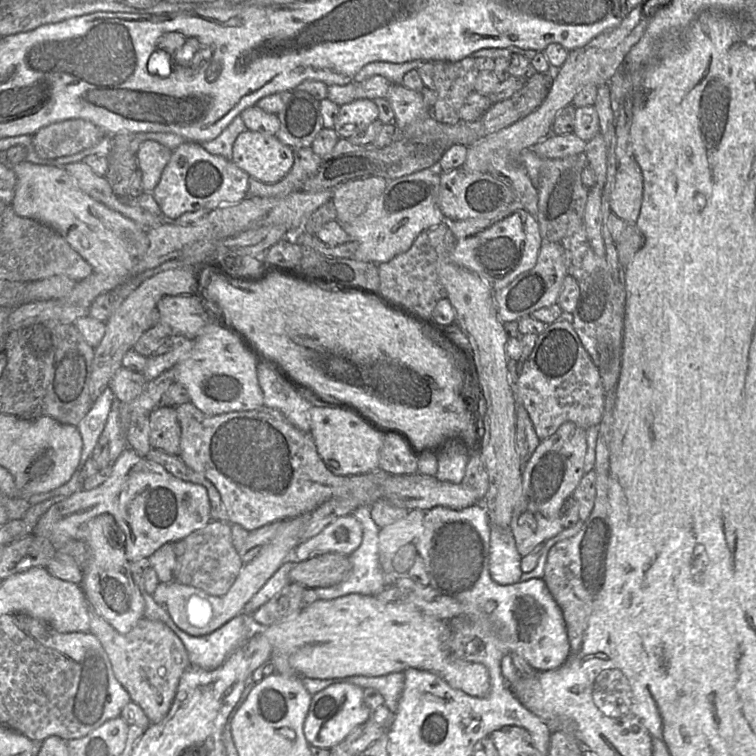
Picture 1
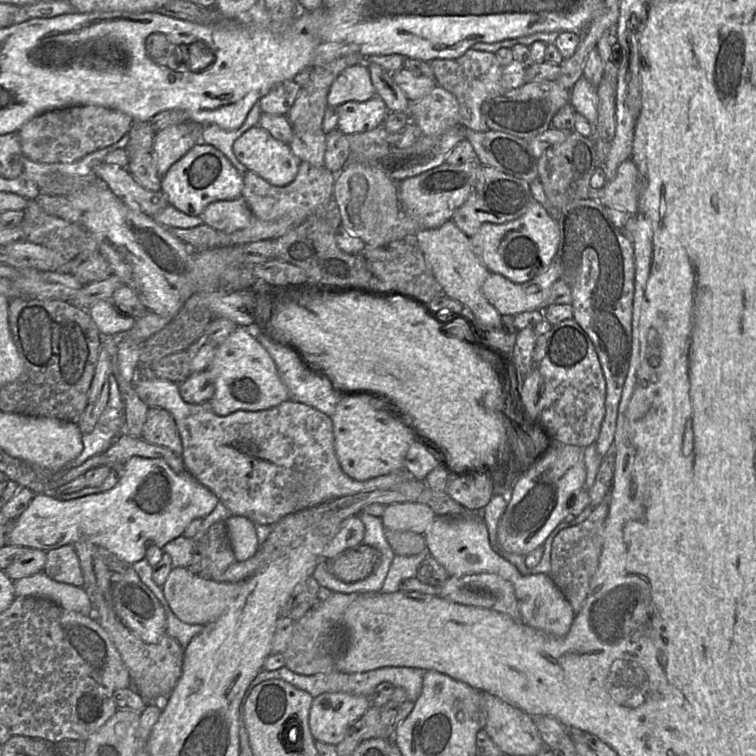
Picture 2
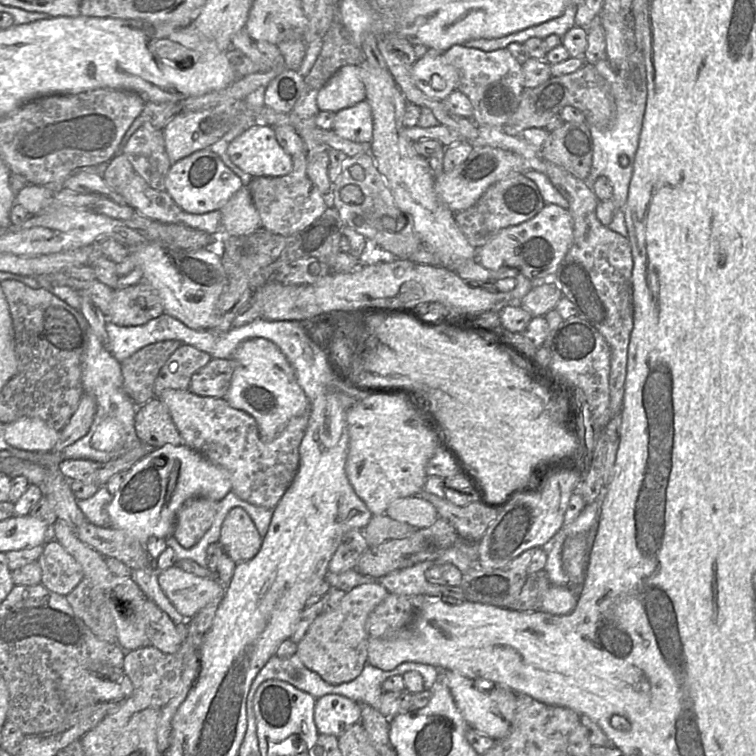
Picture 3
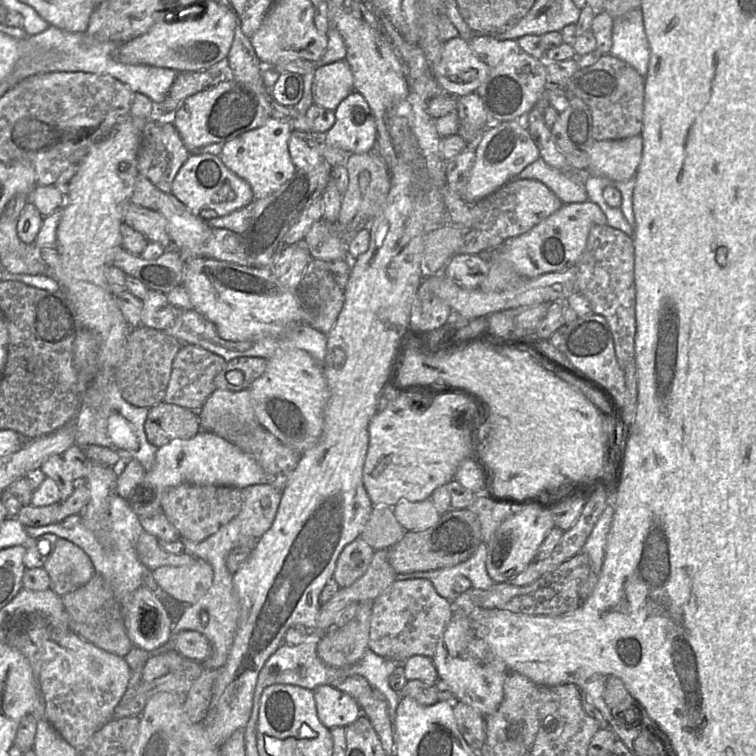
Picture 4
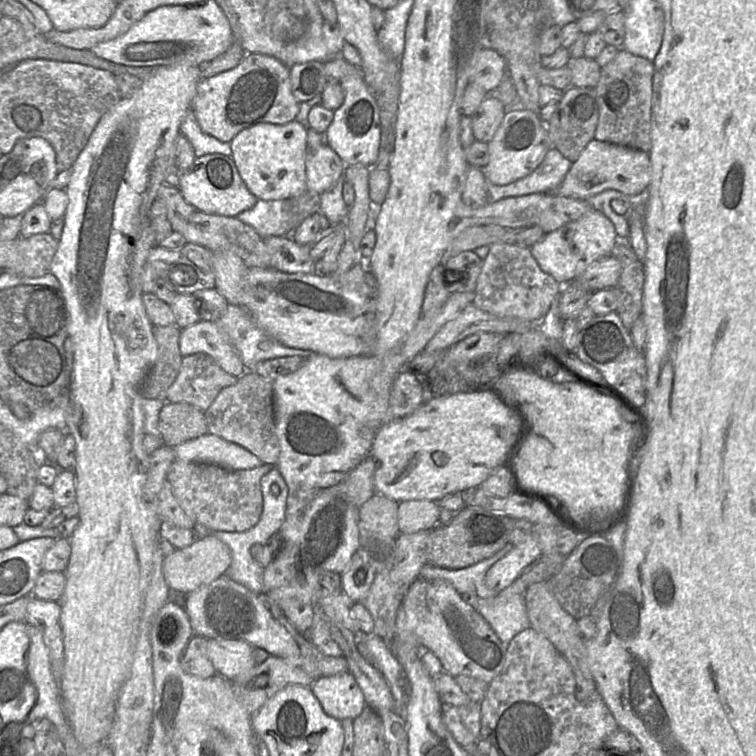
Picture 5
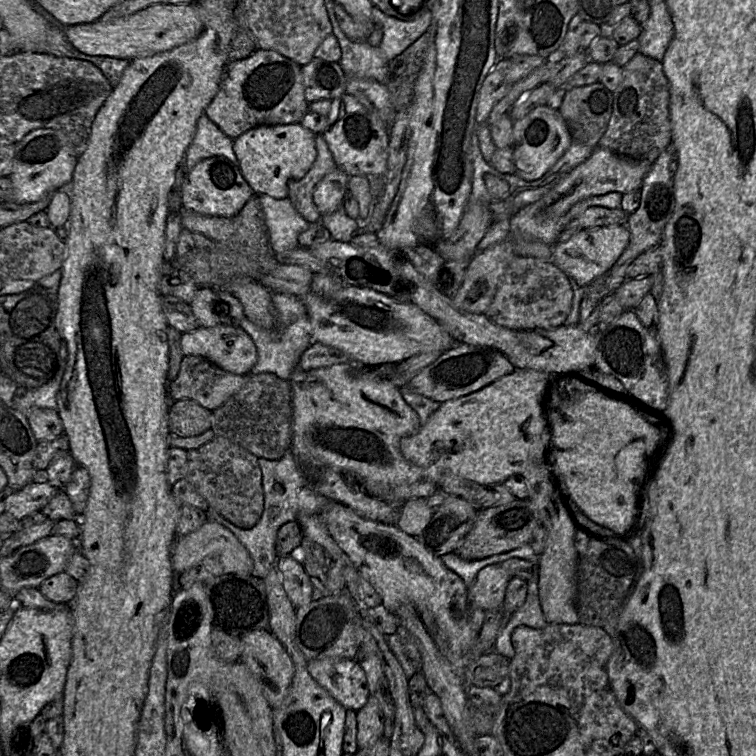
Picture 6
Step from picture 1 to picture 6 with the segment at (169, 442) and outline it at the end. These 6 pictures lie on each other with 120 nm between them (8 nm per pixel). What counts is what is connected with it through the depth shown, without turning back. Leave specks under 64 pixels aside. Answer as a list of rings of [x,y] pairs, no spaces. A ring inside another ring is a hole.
[[[191,399],[171,401],[169,430],[179,437],[198,436],[212,426],[212,411]]]

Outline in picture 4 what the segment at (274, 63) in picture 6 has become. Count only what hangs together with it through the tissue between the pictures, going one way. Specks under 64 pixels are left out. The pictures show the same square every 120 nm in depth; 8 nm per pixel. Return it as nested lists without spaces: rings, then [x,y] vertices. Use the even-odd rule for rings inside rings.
[[[224,80],[187,97],[170,121],[189,150],[213,143],[225,143],[240,134],[262,126],[270,117],[273,99],[269,91],[257,93],[234,80]]]

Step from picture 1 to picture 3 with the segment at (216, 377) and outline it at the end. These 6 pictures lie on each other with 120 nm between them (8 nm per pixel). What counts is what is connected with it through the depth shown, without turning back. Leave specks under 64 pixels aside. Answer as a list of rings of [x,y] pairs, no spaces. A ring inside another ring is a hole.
[[[262,338],[246,340],[237,348],[232,358],[238,362],[238,367],[233,374],[229,390],[224,399],[230,406],[245,411],[254,417],[265,440],[272,440],[277,437],[292,418],[310,409],[312,403],[299,385],[293,367],[273,342]]]

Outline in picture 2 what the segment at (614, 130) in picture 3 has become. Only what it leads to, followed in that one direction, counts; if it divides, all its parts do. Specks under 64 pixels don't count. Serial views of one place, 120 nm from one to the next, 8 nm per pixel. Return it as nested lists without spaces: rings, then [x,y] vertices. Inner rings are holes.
[[[582,75],[571,90],[570,104],[576,112],[582,114],[592,127],[591,139],[595,139],[598,122],[598,93],[597,87],[593,86]]]

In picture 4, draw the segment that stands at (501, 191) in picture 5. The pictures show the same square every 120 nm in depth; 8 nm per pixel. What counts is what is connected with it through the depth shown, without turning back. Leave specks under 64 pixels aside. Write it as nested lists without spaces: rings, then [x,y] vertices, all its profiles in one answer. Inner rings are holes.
[[[541,157],[510,181],[519,179],[533,179],[543,183],[563,204],[584,202],[588,199],[583,178],[557,170],[549,166]]]

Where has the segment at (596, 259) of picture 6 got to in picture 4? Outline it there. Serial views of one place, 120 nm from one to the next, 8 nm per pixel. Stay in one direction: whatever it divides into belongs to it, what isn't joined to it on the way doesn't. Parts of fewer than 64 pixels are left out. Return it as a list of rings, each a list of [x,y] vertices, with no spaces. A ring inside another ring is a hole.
[[[589,200],[563,204],[529,231],[505,240],[497,252],[522,277],[534,278],[546,273],[565,271],[575,265],[581,256],[589,231],[594,225],[607,225],[606,216],[597,204]]]

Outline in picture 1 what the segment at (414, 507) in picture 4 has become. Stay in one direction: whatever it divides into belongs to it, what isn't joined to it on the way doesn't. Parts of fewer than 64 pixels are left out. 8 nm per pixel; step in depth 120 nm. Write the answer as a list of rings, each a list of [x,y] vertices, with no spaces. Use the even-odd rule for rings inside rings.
[[[411,509],[404,518],[380,528],[379,560],[386,574],[395,573],[392,558],[397,549],[406,543],[413,542],[421,534],[425,512],[421,509]]]

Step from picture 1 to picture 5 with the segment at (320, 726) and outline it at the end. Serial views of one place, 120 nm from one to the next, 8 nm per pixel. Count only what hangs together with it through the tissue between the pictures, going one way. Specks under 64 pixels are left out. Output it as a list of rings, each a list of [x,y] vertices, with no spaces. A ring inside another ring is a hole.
[[[349,671],[316,679],[310,688],[323,711],[341,722],[354,720],[367,706],[361,688]]]

